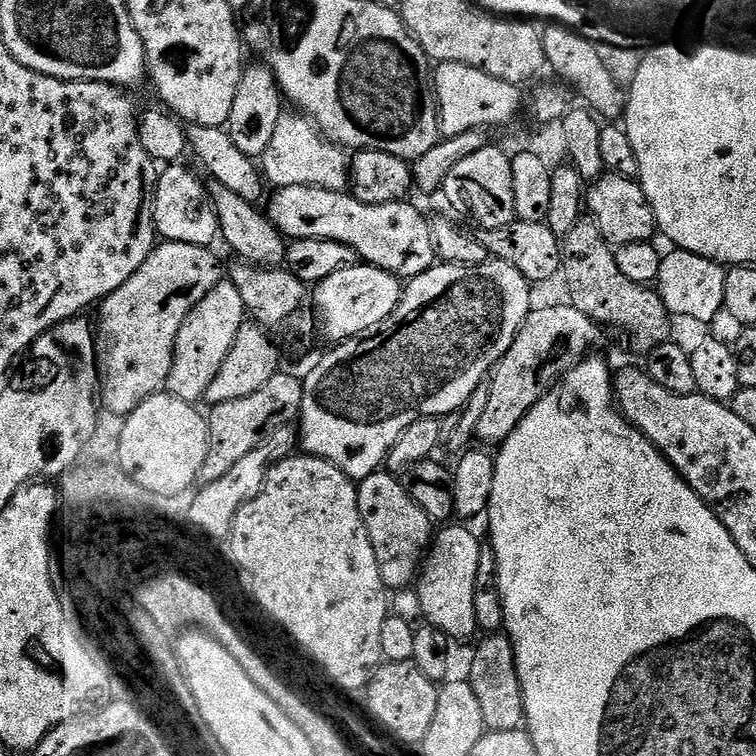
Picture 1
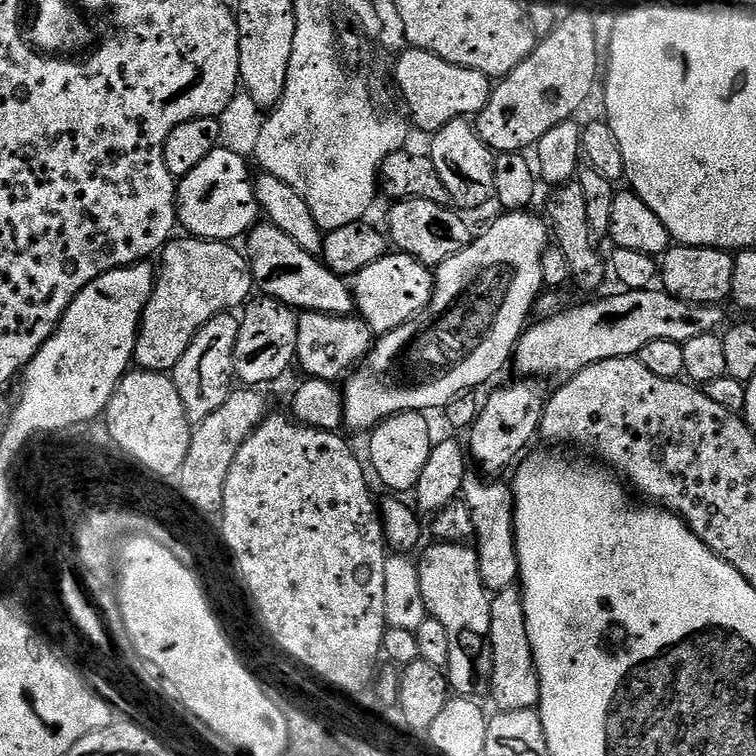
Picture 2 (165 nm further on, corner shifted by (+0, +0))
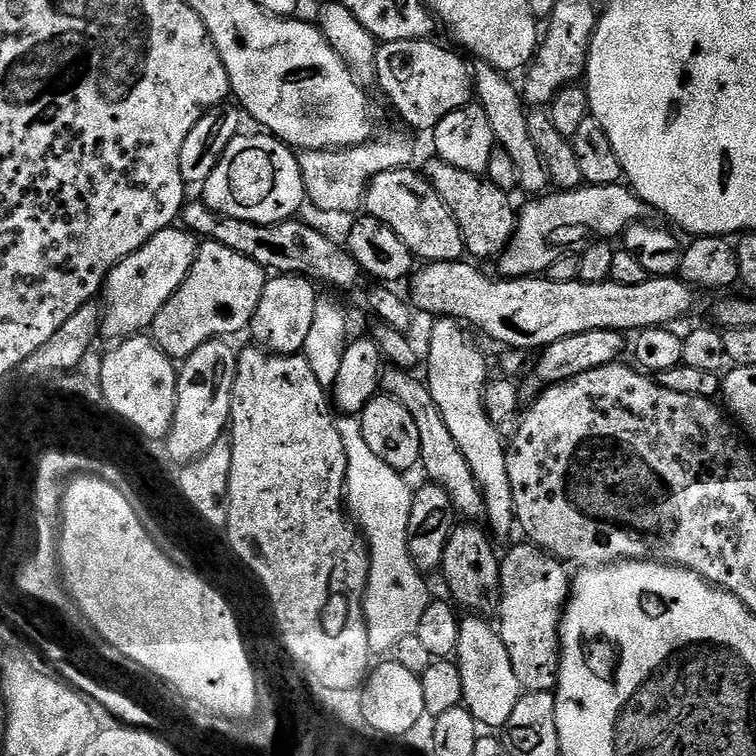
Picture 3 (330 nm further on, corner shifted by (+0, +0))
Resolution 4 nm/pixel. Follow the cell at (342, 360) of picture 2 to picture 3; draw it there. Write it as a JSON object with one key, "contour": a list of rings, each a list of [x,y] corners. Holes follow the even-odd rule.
{"contour":[[[395,366],[389,367],[382,376],[383,395],[392,396],[398,402],[402,402],[402,406],[410,410],[410,418],[418,422],[418,438],[422,438],[420,464],[428,475],[425,477],[431,483],[442,486],[446,494],[450,494],[453,509],[459,515],[460,512],[464,515],[461,517],[472,522],[479,521],[484,516],[484,495],[481,494],[478,482],[474,478],[474,470],[470,470],[462,450],[458,450],[458,442],[454,442],[450,430],[446,430],[446,422],[442,422],[442,410],[438,410],[438,402],[434,402],[427,383],[421,377],[419,380],[412,375],[416,374]]]}

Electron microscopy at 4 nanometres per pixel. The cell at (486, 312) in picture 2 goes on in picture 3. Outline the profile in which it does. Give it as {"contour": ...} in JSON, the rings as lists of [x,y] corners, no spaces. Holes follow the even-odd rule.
{"contour":[[[623,183],[601,188],[581,186],[571,190],[556,190],[529,200],[532,201],[524,209],[519,209],[516,233],[499,257],[501,277],[547,273],[549,266],[562,255],[562,250],[571,249],[568,248],[571,244],[583,245],[597,238],[612,238],[608,236],[623,237],[626,229],[637,223],[643,217],[640,215],[646,212],[640,197]]]}

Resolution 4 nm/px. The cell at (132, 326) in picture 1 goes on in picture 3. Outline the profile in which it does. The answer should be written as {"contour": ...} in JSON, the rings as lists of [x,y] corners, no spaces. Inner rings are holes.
{"contour":[[[213,240],[203,241],[186,282],[158,310],[158,318],[154,318],[150,329],[153,342],[173,361],[183,362],[198,346],[211,340],[232,338],[243,328],[245,331],[258,310],[265,279],[266,269],[246,258],[246,254],[238,254]]]}

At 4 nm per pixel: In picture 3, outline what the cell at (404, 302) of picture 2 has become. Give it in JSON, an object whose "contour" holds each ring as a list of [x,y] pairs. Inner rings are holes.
{"contour":[[[463,259],[432,262],[424,266],[420,273],[417,271],[411,277],[410,303],[413,309],[420,311],[421,308],[429,312],[432,318],[463,318],[473,329],[481,328],[490,339],[505,344],[503,347],[508,350],[543,350],[562,338],[594,330],[639,334],[646,328],[672,326],[675,320],[682,319],[696,304],[697,293],[676,276],[657,276],[646,282],[638,282],[638,286],[622,286],[611,278],[593,284],[582,282],[579,278],[570,282],[554,282],[540,274],[491,280],[486,273],[475,268],[475,263],[464,263]]]}

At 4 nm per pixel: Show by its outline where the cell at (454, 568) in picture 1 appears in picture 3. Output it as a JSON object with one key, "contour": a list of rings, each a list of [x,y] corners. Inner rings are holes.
{"contour":[[[475,614],[461,619],[455,659],[462,674],[463,705],[481,727],[500,730],[509,721],[524,691],[514,675],[510,654],[506,651],[499,631],[488,623],[485,617]]]}

